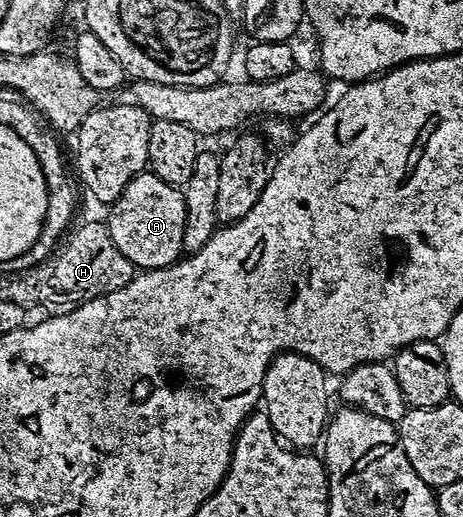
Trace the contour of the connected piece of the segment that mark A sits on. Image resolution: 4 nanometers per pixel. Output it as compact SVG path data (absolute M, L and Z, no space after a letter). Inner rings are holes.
M143 172L126 185L109 210L108 225L112 240L139 271L164 268L183 257L186 199L179 187L170 186L154 174Z

